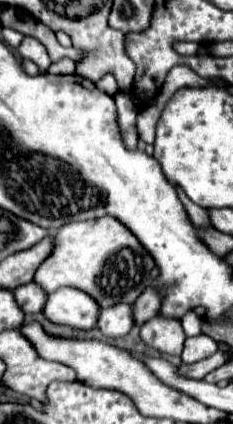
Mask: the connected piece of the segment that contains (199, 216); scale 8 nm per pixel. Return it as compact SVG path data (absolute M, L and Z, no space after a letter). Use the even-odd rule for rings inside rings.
M176 187L176 193L178 193L178 199L182 201L182 205L186 207L186 213L188 213L190 221L196 227L208 227L210 225L210 219L206 219L206 209L198 207L196 203L190 203L190 199L186 199L186 193L180 187Z

